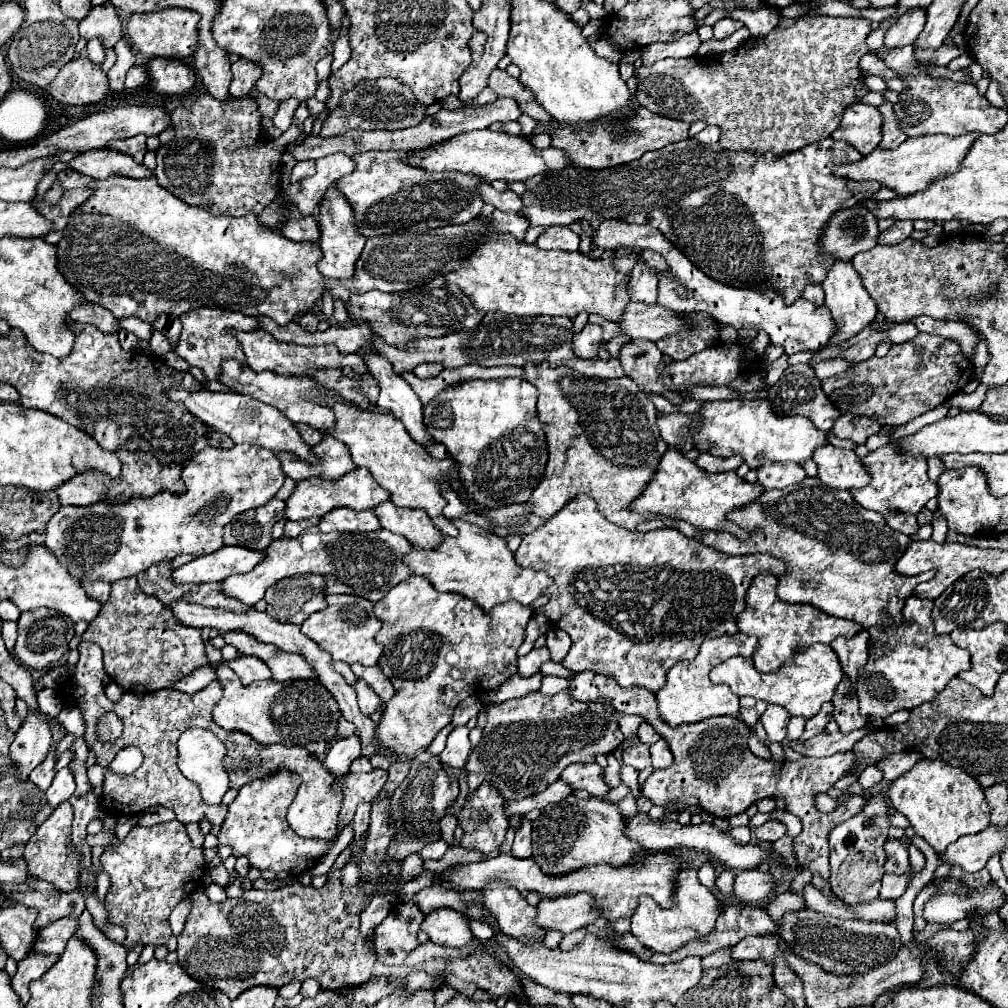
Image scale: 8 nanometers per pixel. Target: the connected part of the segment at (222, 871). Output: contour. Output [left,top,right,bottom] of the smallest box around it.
[211,864,231,886]

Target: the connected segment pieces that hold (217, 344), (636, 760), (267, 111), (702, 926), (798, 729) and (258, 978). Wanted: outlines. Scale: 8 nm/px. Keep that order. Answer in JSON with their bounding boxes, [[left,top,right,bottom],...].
[[175,308,261,380],[623,744,651,772],[251,86,278,118],[631,868,721,954],[787,718,805,740],[177,760,411,1000]]

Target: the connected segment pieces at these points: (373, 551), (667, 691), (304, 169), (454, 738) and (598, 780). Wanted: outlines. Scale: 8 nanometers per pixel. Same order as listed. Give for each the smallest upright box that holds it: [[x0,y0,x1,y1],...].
[[223,528,413,606],[657,632,757,726],[291,160,315,184],[441,726,471,768],[561,764,609,798]]

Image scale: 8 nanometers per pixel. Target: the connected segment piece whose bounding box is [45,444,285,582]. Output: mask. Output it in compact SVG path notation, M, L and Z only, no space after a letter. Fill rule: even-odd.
M249 444L234 445L231 450L207 448L193 456L183 468L185 494L173 496L171 492L159 492L153 498L135 498L123 504L99 502L93 506L61 506L59 512L47 524L47 540L45 546L57 556L57 560L67 566L71 576L77 580L103 578L107 582L115 582L121 578L137 576L147 570L153 562L161 562L165 558L175 558L179 554L211 554L223 548L223 526L233 520L233 516L267 504L277 490L283 486L285 474L281 470L281 460L273 454L259 454L257 446Z

